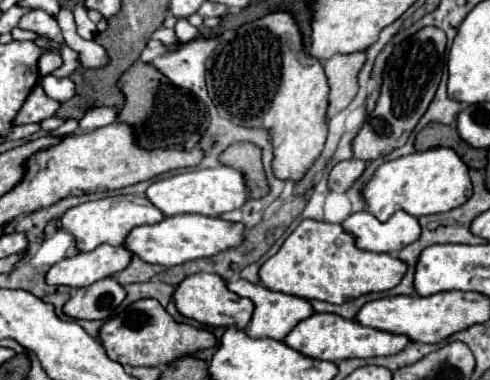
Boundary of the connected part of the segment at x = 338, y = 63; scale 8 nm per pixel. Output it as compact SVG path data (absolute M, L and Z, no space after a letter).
M351 53L351 55L335 55L323 63L327 83L329 83L329 107L327 119L343 111L357 93L357 73L365 63L365 53Z

